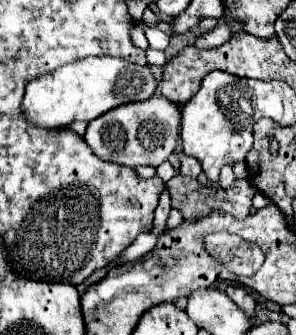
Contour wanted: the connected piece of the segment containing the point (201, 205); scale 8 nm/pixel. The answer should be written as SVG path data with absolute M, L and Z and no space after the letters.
M176 174L168 184L166 184L168 192L170 192L170 198L172 198L172 206L182 210L184 218L186 220L198 220L202 218L204 214L212 212L212 210L222 210L222 212L228 212L232 214L234 218L238 220L244 220L248 214L250 214L250 206L252 206L252 198L256 194L256 188L252 186L250 180L242 180L242 182L236 182L232 188L228 190L220 190L220 188L208 188L208 186L202 186L196 178L186 178L186 176L180 176Z

